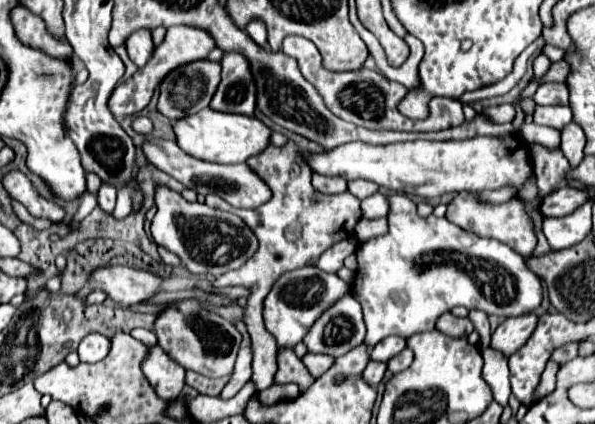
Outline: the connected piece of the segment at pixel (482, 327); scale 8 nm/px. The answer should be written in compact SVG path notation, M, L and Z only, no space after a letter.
M471 310L471 312L469 312L469 320L473 322L475 330L477 330L479 336L481 336L481 340L479 340L479 348L487 348L487 344L489 344L489 336L491 336L487 314L485 314L485 312L479 312L479 310Z

